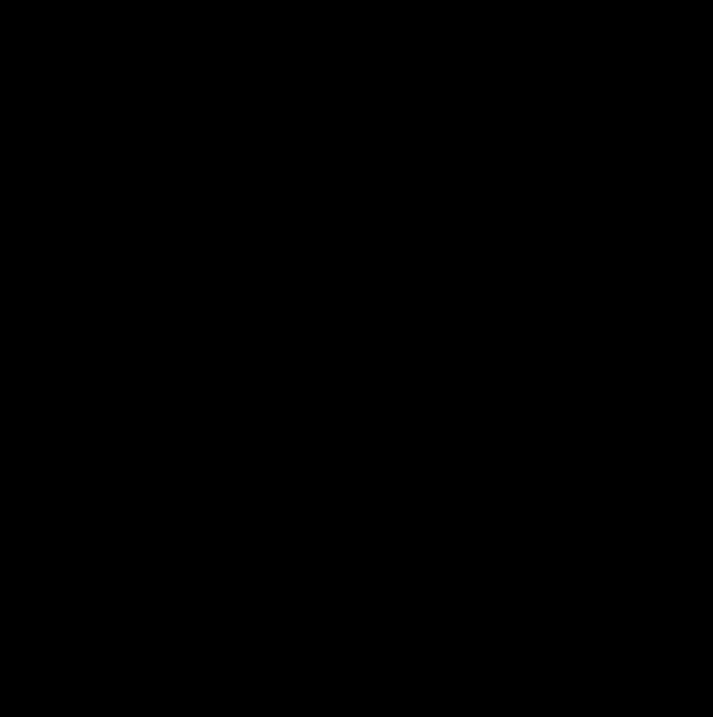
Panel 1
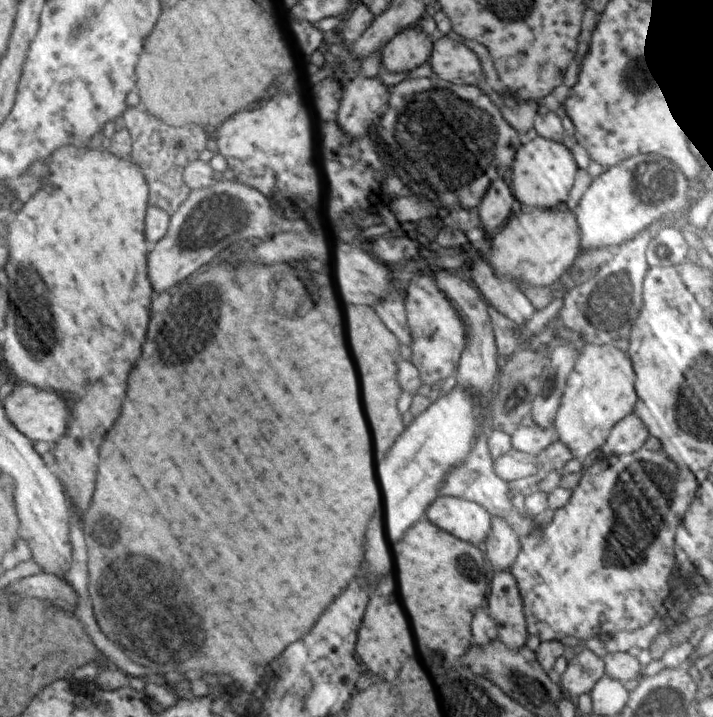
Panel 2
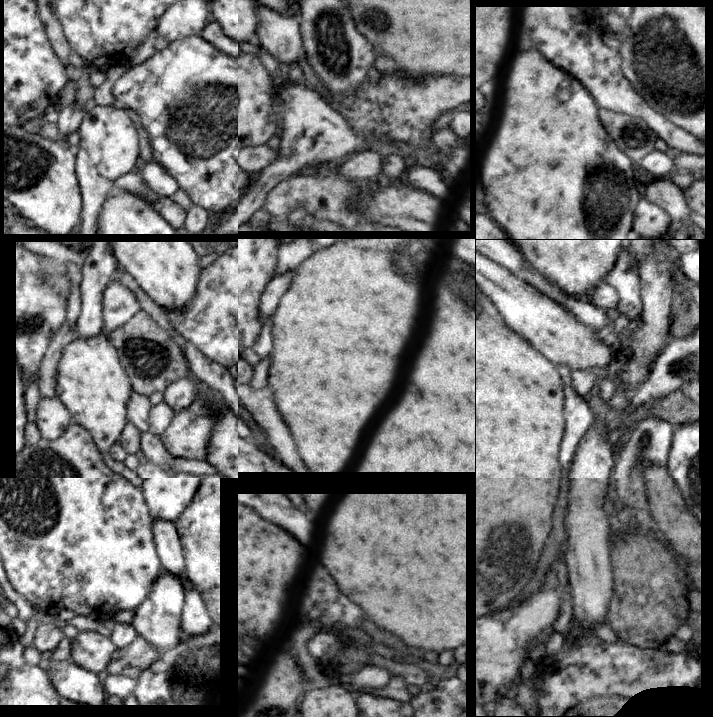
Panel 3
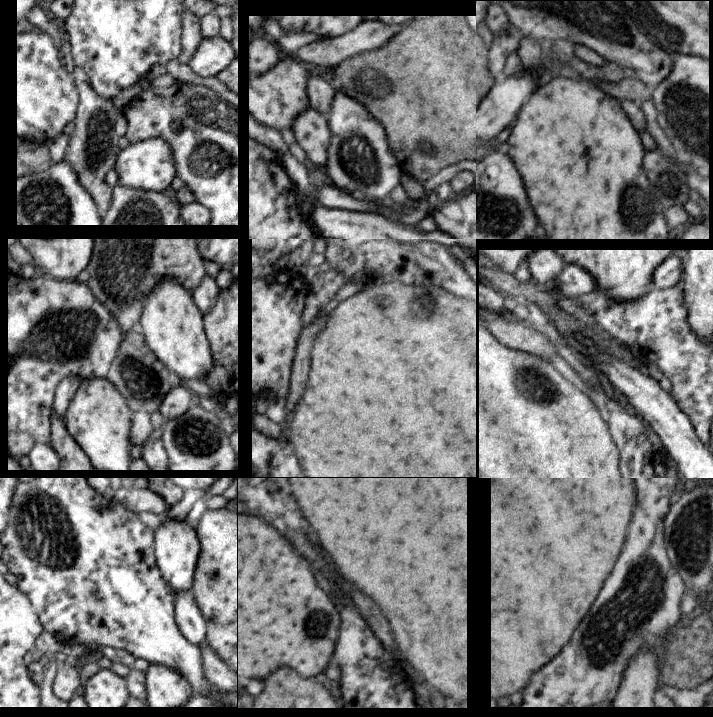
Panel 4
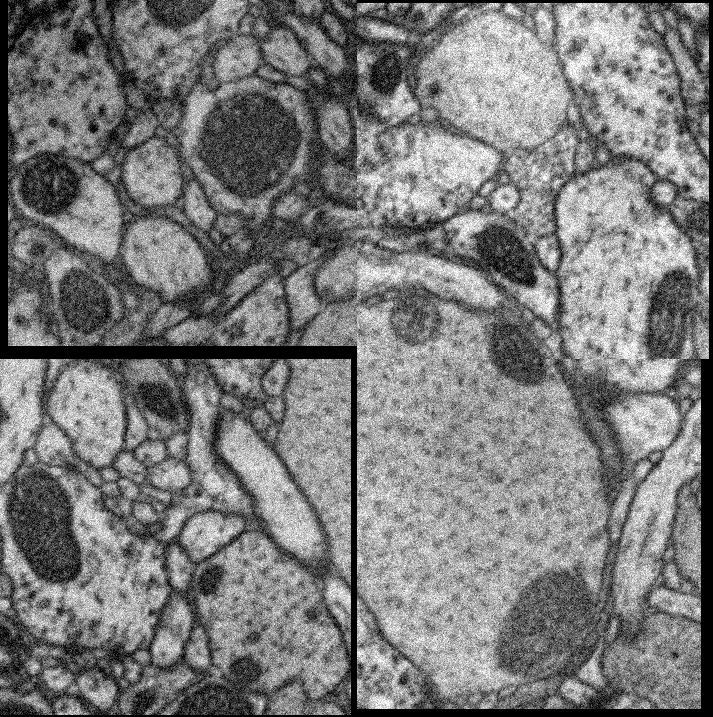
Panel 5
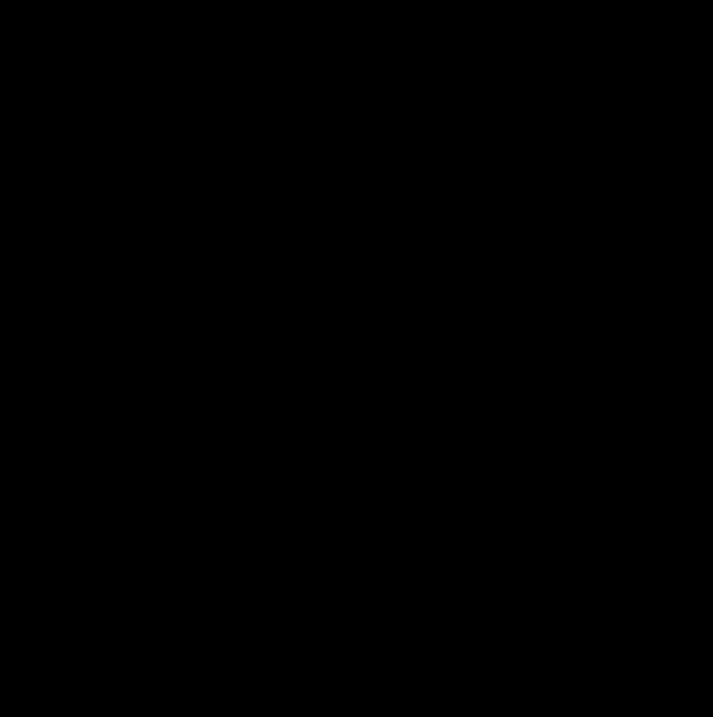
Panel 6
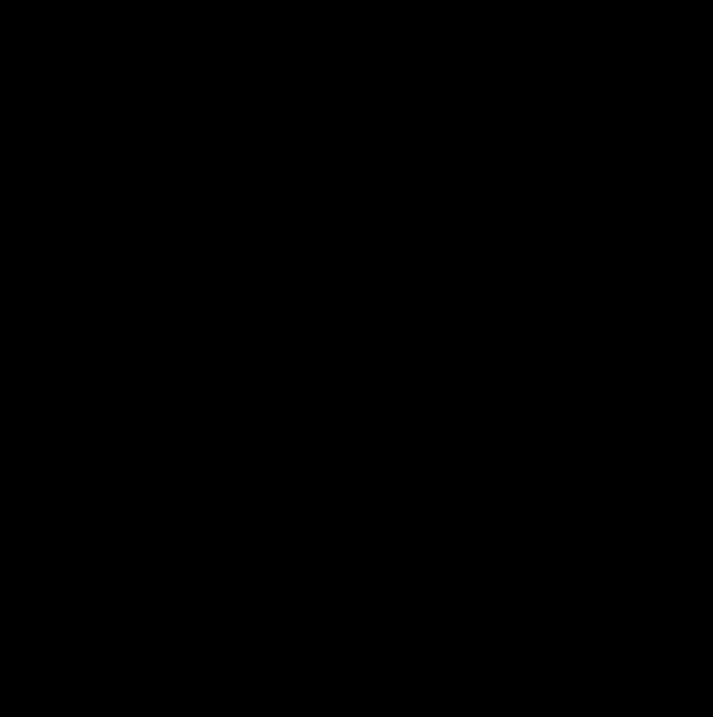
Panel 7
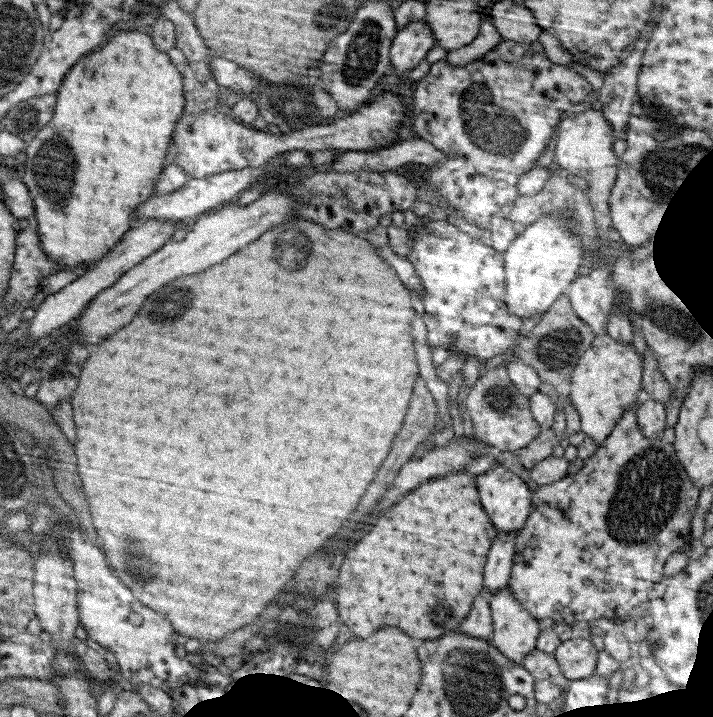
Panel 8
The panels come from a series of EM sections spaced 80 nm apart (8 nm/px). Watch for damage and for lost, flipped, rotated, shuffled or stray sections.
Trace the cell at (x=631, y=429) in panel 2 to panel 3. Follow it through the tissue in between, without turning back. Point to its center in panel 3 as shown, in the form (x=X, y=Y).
(x=53, y=418)

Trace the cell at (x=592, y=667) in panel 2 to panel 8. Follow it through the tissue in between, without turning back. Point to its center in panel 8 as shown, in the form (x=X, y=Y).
(x=576, y=658)

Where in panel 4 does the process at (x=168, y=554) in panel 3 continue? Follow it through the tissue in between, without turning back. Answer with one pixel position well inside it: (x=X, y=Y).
(x=189, y=618)

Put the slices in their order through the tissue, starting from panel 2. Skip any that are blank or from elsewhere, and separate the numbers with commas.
2, 5, 3, 8, 4

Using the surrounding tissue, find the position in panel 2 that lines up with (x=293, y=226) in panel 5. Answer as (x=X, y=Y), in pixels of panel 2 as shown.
(x=393, y=227)

